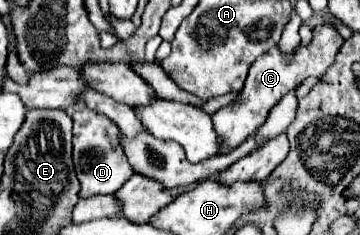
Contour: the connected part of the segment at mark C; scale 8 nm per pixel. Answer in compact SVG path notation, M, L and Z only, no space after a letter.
M316 25L314 27L314 39L308 47L300 45L300 49L296 51L296 55L292 57L292 65L288 65L282 57L282 53L278 51L278 47L272 47L266 55L260 55L254 65L250 67L248 79L244 83L244 89L240 91L238 103L236 105L228 105L220 111L216 111L212 115L214 121L214 131L218 135L218 143L220 143L220 153L230 153L234 151L240 143L244 143L252 133L256 133L256 129L266 121L268 111L294 87L298 87L306 77L322 77L328 67L332 67L340 47L342 47L344 39L336 33L336 29L332 29L330 25Z

